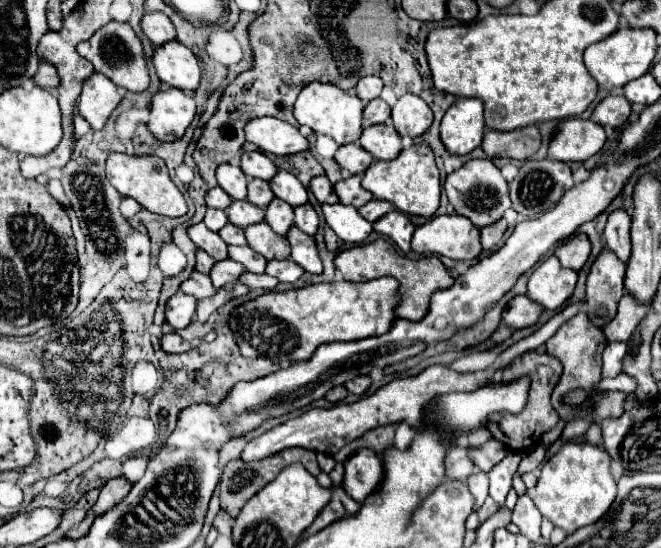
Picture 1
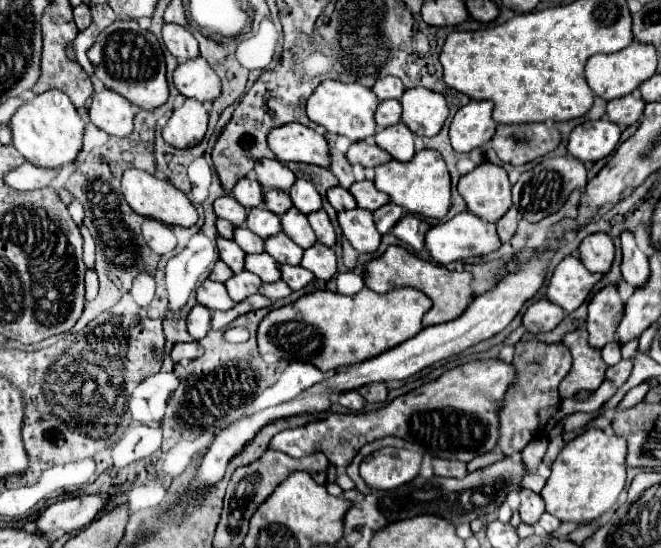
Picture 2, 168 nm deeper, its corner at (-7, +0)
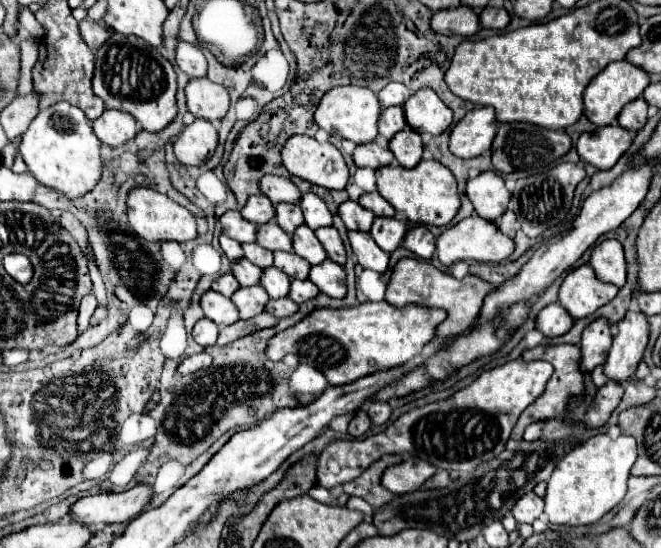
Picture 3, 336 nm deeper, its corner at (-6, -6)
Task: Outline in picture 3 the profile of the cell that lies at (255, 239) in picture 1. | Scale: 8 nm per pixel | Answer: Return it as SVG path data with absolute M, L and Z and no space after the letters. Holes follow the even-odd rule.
M275 252L275 268L279 268L281 272L285 272L291 278L307 280L311 264L305 262L303 258L299 258L295 252Z

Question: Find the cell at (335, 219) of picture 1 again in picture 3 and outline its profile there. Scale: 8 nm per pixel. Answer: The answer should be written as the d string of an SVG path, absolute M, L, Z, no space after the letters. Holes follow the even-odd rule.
M349 232L349 240L351 240L351 248L353 254L357 256L359 264L363 268L369 268L373 272L387 272L389 268L389 254L383 252L375 240L371 238L369 232Z

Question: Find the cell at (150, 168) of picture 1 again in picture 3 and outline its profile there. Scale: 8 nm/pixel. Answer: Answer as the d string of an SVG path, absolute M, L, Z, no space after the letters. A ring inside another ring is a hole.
M145 186L133 188L129 192L129 198L127 198L127 214L129 214L131 228L143 240L149 240L149 242L169 242L169 240L187 242L187 240L197 238L195 216L187 208L173 202L169 196L153 190L153 188L145 188Z

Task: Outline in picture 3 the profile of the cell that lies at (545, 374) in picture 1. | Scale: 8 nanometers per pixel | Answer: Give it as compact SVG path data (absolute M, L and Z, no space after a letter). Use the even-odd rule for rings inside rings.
M561 344L561 346L537 346L531 350L523 352L523 360L547 360L549 364L553 364L555 372L551 376L551 380L547 382L547 388L543 392L543 398L539 398L539 402L533 402L521 416L519 422L515 424L511 438L513 440L521 440L523 438L523 430L539 420L551 420L551 418L565 418L569 400L573 394L577 394L577 400L581 400L585 396L585 386L583 386L583 374L579 368L579 358L581 358L581 350L575 344Z

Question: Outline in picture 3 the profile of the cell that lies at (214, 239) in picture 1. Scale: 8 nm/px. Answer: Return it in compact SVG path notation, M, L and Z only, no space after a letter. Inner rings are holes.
M245 258L243 260L237 260L231 264L231 272L233 276L239 280L241 286L255 286L261 282L261 268L259 266L253 266L251 262L247 262Z

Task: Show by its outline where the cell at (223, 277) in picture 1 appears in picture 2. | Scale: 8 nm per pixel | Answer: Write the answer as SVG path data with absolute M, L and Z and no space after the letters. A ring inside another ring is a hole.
M246 270L246 272L234 274L234 276L228 278L224 284L226 284L226 290L228 290L230 298L232 298L234 302L240 302L240 300L248 298L250 294L256 294L256 292L258 292L258 286L262 284L262 280L260 280L256 274L252 274L252 272Z

